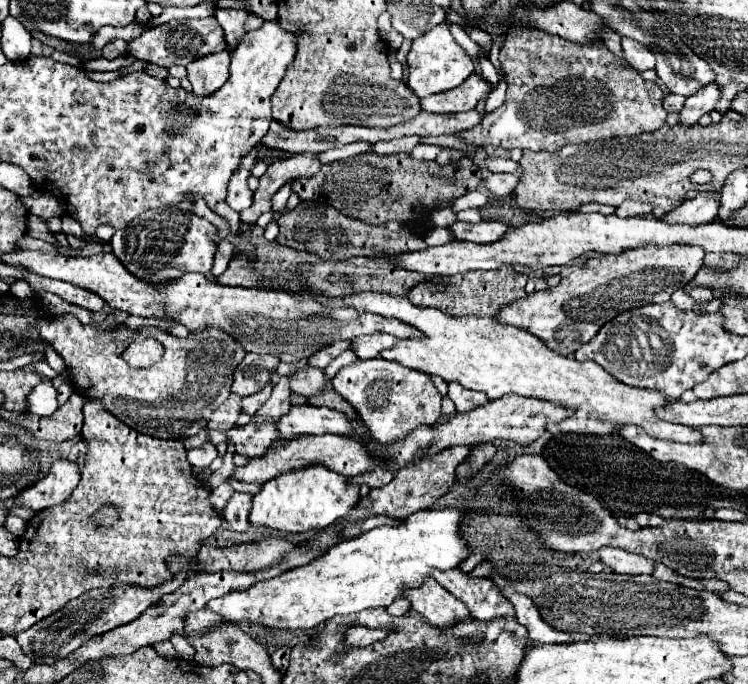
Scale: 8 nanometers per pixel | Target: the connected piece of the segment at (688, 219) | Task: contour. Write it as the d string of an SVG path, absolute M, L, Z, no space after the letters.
M699 193L691 201L683 201L675 211L665 213L663 223L681 223L689 227L697 227L699 223L711 223L717 217L719 199L715 193Z

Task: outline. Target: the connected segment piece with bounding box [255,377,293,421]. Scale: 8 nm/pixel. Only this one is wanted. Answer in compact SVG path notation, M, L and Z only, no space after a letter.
M279 377L279 381L273 387L273 395L269 397L269 401L257 411L255 421L263 421L263 419L279 419L283 417L289 409L291 409L291 387L289 387L289 379L287 377Z

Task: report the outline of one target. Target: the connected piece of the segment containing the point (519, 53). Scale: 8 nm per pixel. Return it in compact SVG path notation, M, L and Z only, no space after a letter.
M511 27L499 53L505 81L509 85L505 103L493 113L485 113L483 121L461 135L467 135L475 145L491 145L501 149L531 149L559 151L569 143L593 143L611 137L635 137L657 131L667 117L663 109L663 91L657 83L645 81L639 71L623 65L601 39L589 43L573 43L557 35L549 35L529 27Z

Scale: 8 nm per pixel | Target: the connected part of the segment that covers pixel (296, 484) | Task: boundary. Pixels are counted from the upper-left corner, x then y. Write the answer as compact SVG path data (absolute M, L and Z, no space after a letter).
M307 465L287 471L261 485L261 491L253 497L249 521L259 527L267 525L279 531L301 533L307 529L323 529L341 519L359 501L359 487L351 485L345 475L339 475L323 465Z

